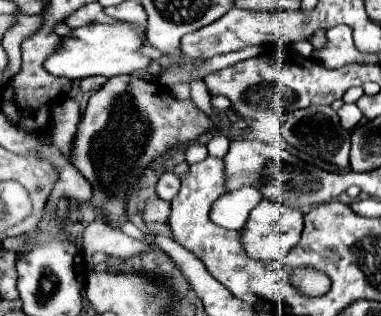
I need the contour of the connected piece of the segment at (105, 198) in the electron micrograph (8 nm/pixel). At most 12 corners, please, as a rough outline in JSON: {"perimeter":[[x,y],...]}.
{"perimeter":[[131,74],[89,98],[71,162],[109,226],[171,146],[211,120]]}

